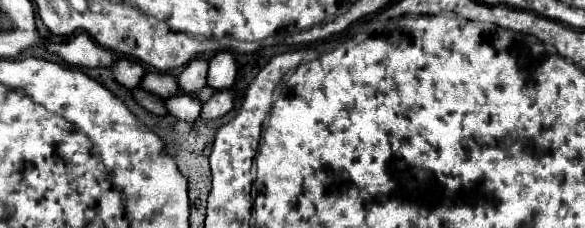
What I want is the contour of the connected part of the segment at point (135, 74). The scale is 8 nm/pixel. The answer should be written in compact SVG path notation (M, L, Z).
M119 58L119 60L115 60L113 66L111 66L111 72L113 72L113 78L115 78L121 86L125 86L125 88L129 88L129 90L137 88L137 84L141 82L141 78L143 78L143 74L145 74L143 66L141 66L139 62L135 62L135 60L129 60L129 58Z

